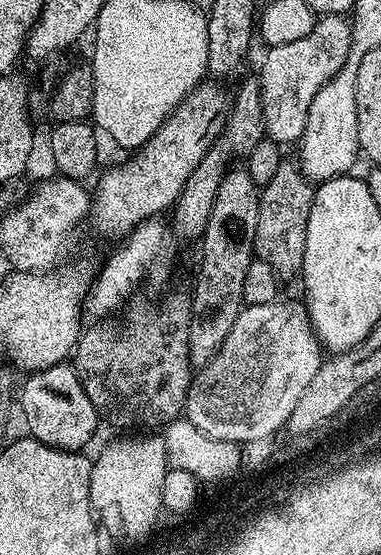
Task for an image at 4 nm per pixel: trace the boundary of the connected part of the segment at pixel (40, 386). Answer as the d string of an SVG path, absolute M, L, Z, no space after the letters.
M62 364L42 370L34 370L21 386L21 414L25 417L25 426L30 435L38 438L43 444L54 446L60 450L84 451L85 445L93 438L97 430L99 415L96 408L87 400L87 392L83 392L83 384L79 384L79 376L73 371L72 365Z

